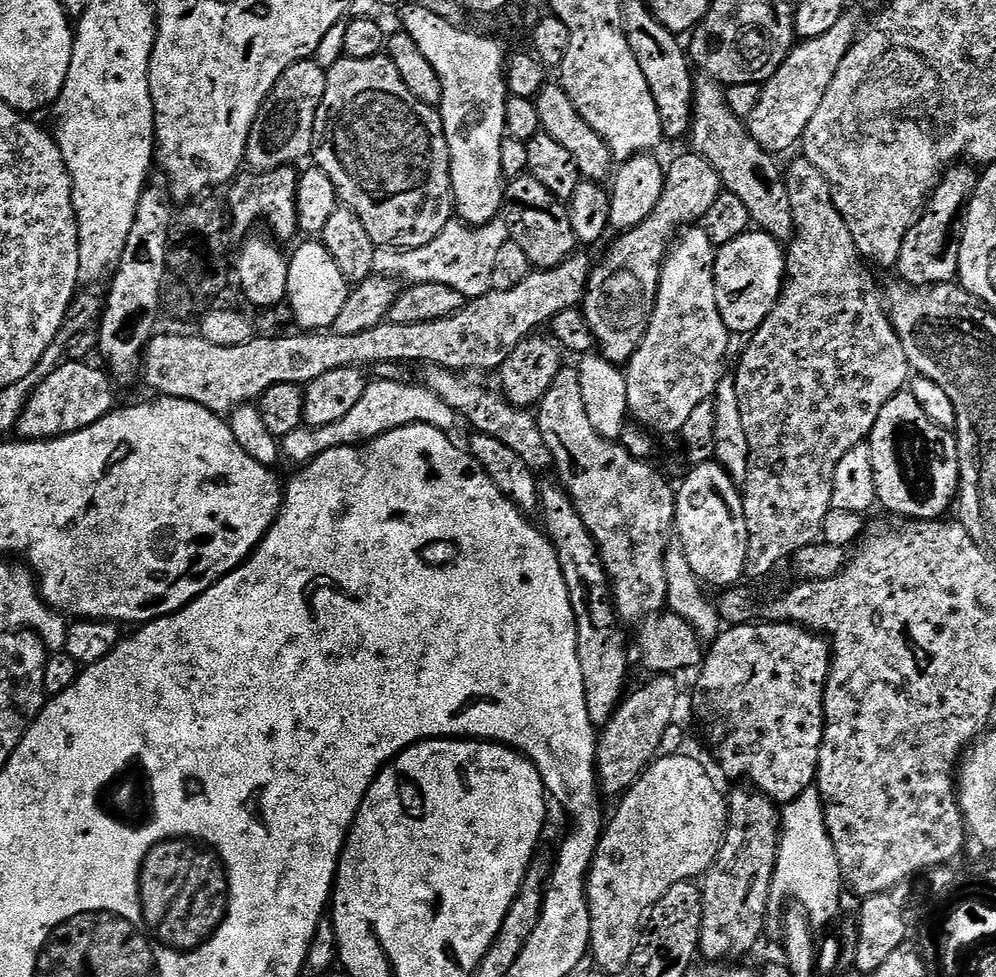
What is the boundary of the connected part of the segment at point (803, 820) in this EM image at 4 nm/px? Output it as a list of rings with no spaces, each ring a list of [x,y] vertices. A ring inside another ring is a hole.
[[[813,786],[781,809],[779,852],[770,902],[773,907],[794,903],[806,910],[814,924],[820,924],[830,922],[837,916],[842,894],[841,868],[838,866],[833,840],[825,826],[824,802],[819,789]]]

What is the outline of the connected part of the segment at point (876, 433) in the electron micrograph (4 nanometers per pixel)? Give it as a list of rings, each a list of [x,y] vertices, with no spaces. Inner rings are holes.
[[[905,390],[899,392],[894,398],[890,398],[890,402],[886,402],[886,406],[882,406],[882,414],[878,414],[878,422],[874,422],[874,430],[870,437],[872,445],[872,457],[874,458],[874,486],[876,487],[876,499],[879,507],[885,508],[888,512],[893,512],[896,516],[904,516],[908,522],[936,522],[948,512],[948,507],[953,507],[954,501],[957,499],[960,491],[960,459],[958,458],[958,446],[956,445],[956,437],[951,431],[941,430],[933,425],[930,417],[927,416],[926,410],[919,404],[918,399],[912,396],[911,391]]]

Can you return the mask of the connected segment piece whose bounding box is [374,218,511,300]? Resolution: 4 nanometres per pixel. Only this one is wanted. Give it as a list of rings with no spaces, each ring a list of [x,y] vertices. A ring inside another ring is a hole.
[[[502,218],[476,227],[453,220],[438,238],[425,247],[377,248],[374,256],[375,273],[379,276],[390,276],[394,280],[404,278],[410,284],[437,282],[438,285],[458,290],[465,299],[476,299],[493,289],[495,259],[509,239],[511,239],[509,228]]]

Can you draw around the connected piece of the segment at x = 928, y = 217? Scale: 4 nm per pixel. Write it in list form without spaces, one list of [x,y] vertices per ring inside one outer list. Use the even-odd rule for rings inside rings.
[[[952,166],[945,171],[943,178],[940,179],[939,186],[932,192],[932,199],[924,208],[924,212],[918,218],[916,225],[910,230],[910,234],[906,236],[906,242],[902,242],[902,250],[898,256],[895,271],[900,272],[899,279],[903,283],[910,284],[913,288],[932,288],[935,284],[951,283],[959,275],[961,258],[960,233],[964,230],[966,209],[969,202],[972,201],[972,197],[976,194],[978,183],[978,174],[973,167],[960,167]]]

